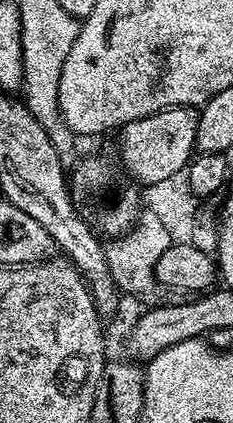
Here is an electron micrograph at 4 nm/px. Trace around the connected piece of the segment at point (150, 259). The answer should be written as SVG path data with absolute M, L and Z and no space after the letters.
M145 209L142 216L139 215L136 218L134 226L128 230L127 234L110 241L113 242L106 244L104 252L111 277L122 294L127 293L135 297L142 304L141 306L150 309L158 309L159 306L181 306L191 299L190 294L181 290L166 290L164 286L158 284L157 277L153 275L155 264L172 244L169 232L156 218L154 212Z

